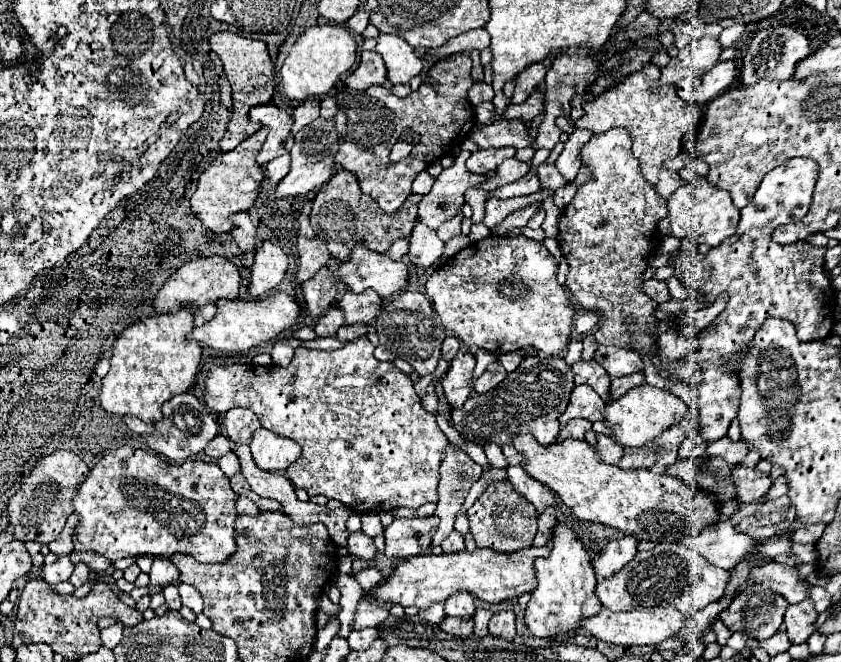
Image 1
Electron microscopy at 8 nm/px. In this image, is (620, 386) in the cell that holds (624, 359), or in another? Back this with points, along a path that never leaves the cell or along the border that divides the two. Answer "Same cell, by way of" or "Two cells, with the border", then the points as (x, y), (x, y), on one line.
Two cells, with the border (612, 380), (616, 379), (617, 377), (626, 377), (632, 375), (633, 373), (642, 372)

